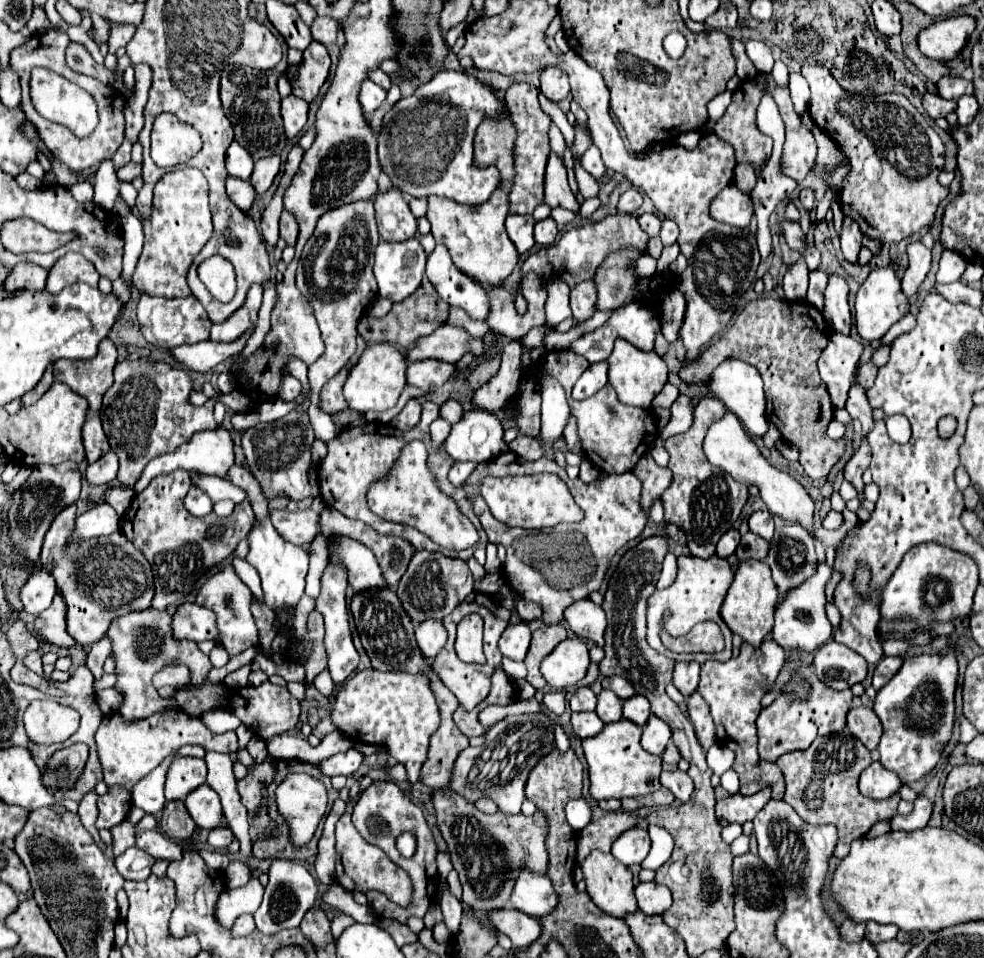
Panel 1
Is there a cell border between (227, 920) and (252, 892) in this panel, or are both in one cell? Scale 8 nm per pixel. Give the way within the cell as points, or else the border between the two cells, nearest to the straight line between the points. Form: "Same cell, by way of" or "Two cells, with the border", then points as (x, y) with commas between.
Same cell, by way of (238, 905)

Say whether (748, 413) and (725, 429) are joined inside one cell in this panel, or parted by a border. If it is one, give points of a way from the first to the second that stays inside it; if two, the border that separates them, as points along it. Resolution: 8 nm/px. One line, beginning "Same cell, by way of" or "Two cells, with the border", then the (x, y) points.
Two cells, with the border (731, 412), (733, 412), (740, 419), (740, 422), (742, 422), (744, 428), (748, 430), (748, 432), (752, 436)

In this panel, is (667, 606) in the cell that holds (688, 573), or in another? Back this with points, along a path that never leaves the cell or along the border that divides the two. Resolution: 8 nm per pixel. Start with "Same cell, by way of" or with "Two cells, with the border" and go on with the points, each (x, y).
Same cell, by way of (693, 600)

